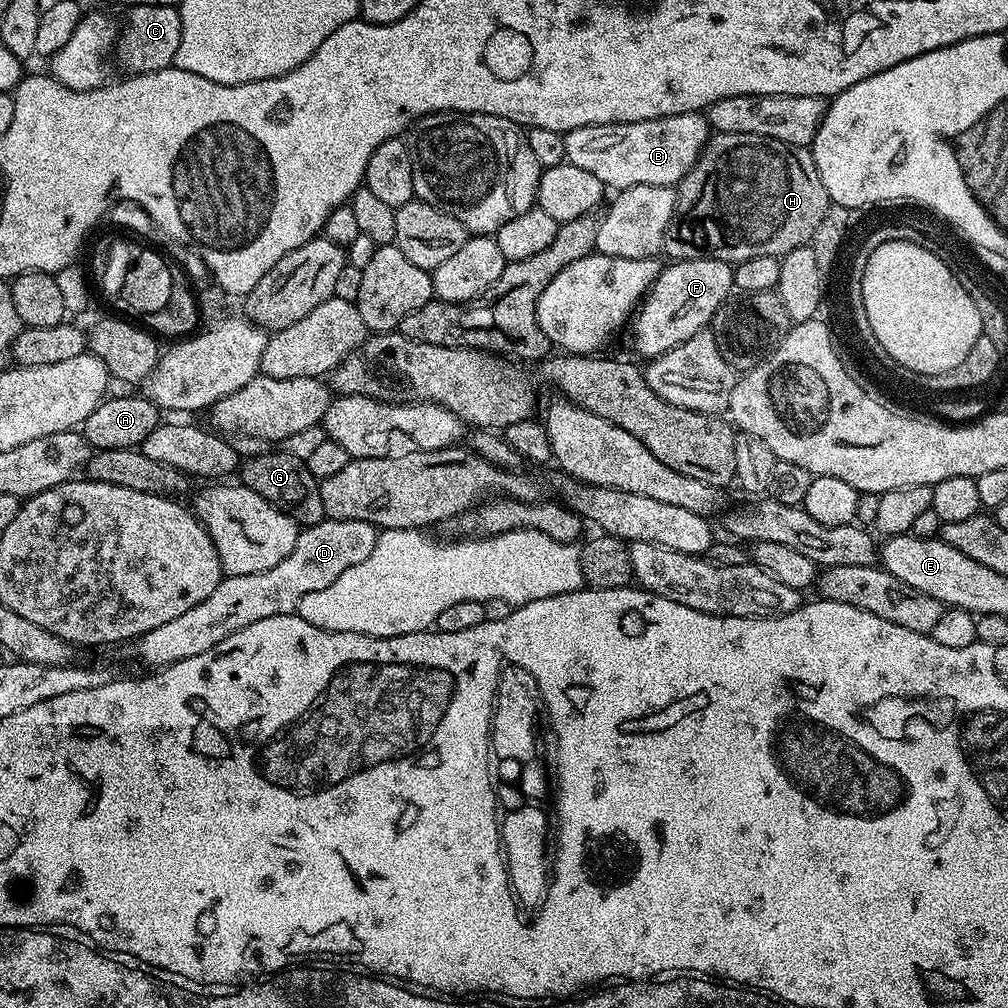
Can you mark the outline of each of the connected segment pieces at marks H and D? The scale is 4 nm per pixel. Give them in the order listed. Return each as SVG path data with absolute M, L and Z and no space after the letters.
M716 132L709 135L708 140L704 143L704 149L700 152L700 157L694 162L692 169L680 179L676 188L676 214L674 219L668 223L668 234L664 237L663 251L665 253L669 252L672 258L679 257L681 255L681 240L682 243L689 244L692 248L697 248L700 251L697 253L703 254L707 259L721 260L733 266L746 262L746 258L762 258L763 256L779 258L785 256L790 250L805 247L811 241L815 231L818 230L819 224L822 223L829 209L830 201L826 194L826 186L822 186L822 178L818 174L818 166L807 147L778 142L769 136Z
M325 518L314 526L304 528L298 534L298 542L294 542L294 550L285 560L278 562L278 566L270 566L270 570L262 570L262 574L225 575L214 590L214 594L206 598L206 602L198 602L194 610L186 610L186 614L166 622L166 626L158 626L158 630L150 630L139 636L134 644L136 656L142 663L149 664L149 669L167 668L174 662L182 662L182 658L194 658L194 654L206 654L206 650L218 646L218 642L230 638L230 634L246 626L254 626L254 622L262 622L262 618L293 615L299 609L302 598L306 598L306 594L314 594L314 590L326 590L326 586L330 586L334 578L346 574L350 566L358 566L358 562L366 562L366 558L370 558L370 553L374 551L379 537L380 532L370 522Z

